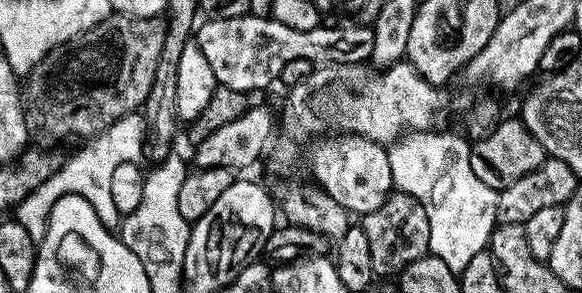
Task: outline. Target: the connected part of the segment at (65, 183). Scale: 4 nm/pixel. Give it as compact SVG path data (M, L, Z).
M135 112L116 120L113 129L117 132L95 134L85 144L79 145L82 147L67 160L66 166L59 165L48 181L40 184L40 188L33 190L23 202L18 203L17 217L28 228L28 232L35 236L41 235L45 231L46 222L50 219L52 206L56 204L56 200L69 194L84 196L86 200L94 203L96 212L102 217L102 223L110 230L117 231L120 215L116 208L116 200L112 200L112 172L116 172L116 168L120 168L122 162L141 159L141 154L144 154L144 143L148 138L143 126L143 115Z

